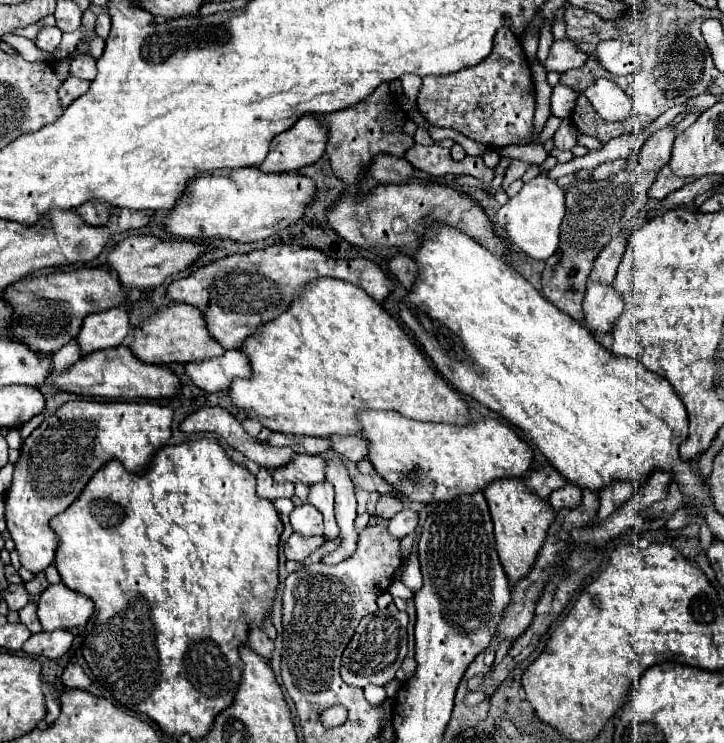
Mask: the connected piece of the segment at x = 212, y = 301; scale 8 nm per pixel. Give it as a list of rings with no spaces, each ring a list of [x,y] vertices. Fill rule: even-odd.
[[[280,243],[250,251],[248,255],[230,255],[200,267],[196,273],[174,281],[168,287],[168,295],[176,303],[196,305],[202,311],[212,337],[224,349],[240,349],[262,325],[288,311],[292,301],[300,297],[302,289],[320,277],[350,281],[376,301],[384,301],[392,291],[390,277],[368,259],[332,259],[312,247]]]

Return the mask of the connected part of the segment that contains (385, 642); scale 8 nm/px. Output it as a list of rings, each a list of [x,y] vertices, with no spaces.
[[[384,609],[364,617],[342,655],[340,675],[344,677],[344,681],[348,681],[348,685],[352,687],[366,687],[368,683],[386,685],[388,681],[392,681],[406,657],[406,625],[408,615],[404,611],[392,615],[388,609]]]

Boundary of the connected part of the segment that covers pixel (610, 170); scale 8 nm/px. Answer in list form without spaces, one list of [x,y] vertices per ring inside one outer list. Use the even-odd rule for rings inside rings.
[[[614,159],[614,161],[606,161],[598,167],[592,169],[592,179],[608,179],[612,175],[616,175],[622,167],[626,165],[626,159]]]

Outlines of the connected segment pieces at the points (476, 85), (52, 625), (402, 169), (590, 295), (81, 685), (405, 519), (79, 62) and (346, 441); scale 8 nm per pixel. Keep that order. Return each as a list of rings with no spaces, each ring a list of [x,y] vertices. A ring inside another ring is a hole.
[[[502,27],[496,33],[492,53],[484,61],[480,61],[476,67],[462,69],[462,71],[458,71],[454,75],[448,75],[448,77],[442,77],[442,75],[424,77],[422,79],[422,89],[420,89],[420,95],[418,95],[418,109],[428,119],[430,125],[456,129],[458,133],[462,133],[462,135],[466,135],[466,137],[474,139],[476,143],[482,143],[490,149],[500,149],[500,147],[506,147],[506,145],[526,143],[532,135],[534,85],[532,85],[530,63],[524,57],[524,49],[522,49],[518,37],[508,27]]]
[[[64,583],[50,585],[38,599],[38,617],[44,631],[84,627],[92,613],[92,599],[68,589]]]
[[[378,155],[372,165],[368,167],[368,173],[380,181],[380,183],[408,183],[412,173],[414,173],[414,167],[404,159],[404,157],[388,157],[388,155]]]
[[[588,283],[582,309],[584,309],[584,323],[590,329],[596,329],[600,333],[610,333],[624,309],[624,301],[610,285]]]
[[[68,665],[62,673],[62,683],[68,689],[88,689],[90,687],[90,679],[86,677],[80,665]]]
[[[402,509],[400,513],[396,513],[390,521],[388,521],[388,531],[396,537],[406,537],[410,535],[418,525],[418,513],[414,509]]]
[[[90,55],[76,57],[76,59],[70,63],[70,75],[78,77],[78,79],[94,81],[94,77],[96,77],[96,61],[94,61]]]
[[[332,435],[332,449],[354,463],[368,457],[368,441],[360,435]]]

